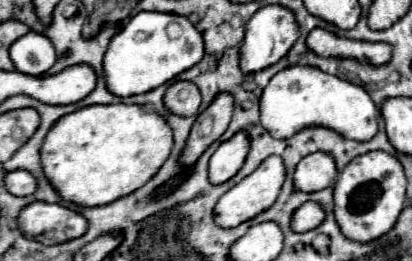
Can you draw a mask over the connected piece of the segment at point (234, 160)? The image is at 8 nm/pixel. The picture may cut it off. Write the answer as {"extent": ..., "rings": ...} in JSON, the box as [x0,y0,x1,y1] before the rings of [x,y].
{"extent":[210,133,248,185],"rings":[[[236,133],[232,139],[224,141],[216,153],[210,157],[210,183],[220,185],[234,177],[238,169],[244,165],[246,153],[248,153],[248,135]]]}

